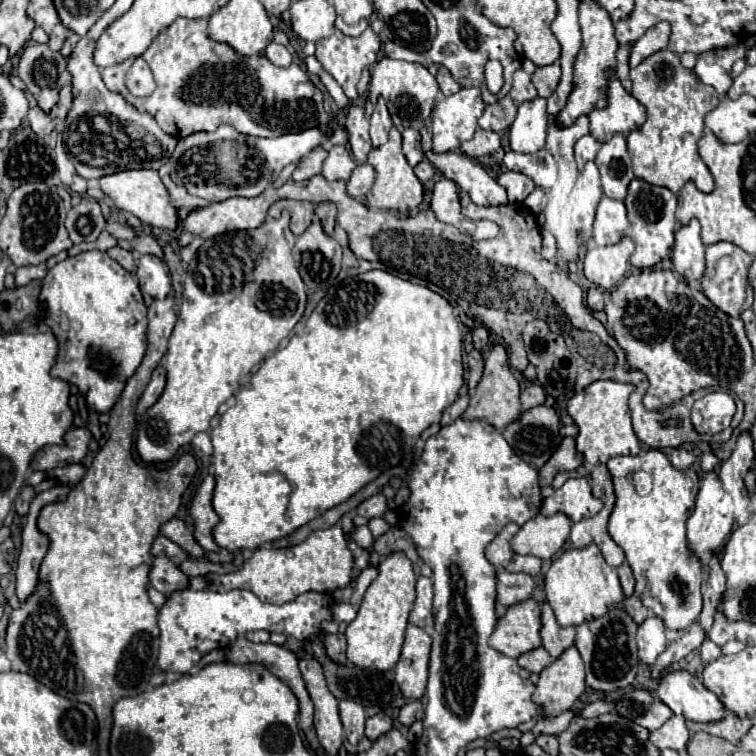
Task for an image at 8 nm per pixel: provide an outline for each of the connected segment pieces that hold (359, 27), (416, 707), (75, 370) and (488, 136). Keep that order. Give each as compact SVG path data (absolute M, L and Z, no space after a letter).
M337 16L337 20L335 20L335 28L339 28L339 30L341 30L343 34L347 34L347 36L359 36L367 26L369 26L369 22L367 22L367 20L361 20L361 22L359 22L359 24L355 24L355 26L345 24L341 16Z
M413 700L401 708L399 720L401 720L401 724L411 726L415 720L421 720L421 716L423 716L423 704L421 704L421 700Z
M91 250L69 256L47 272L41 302L47 306L43 324L49 324L59 340L59 356L51 374L75 384L95 412L109 412L147 348L147 306L139 286L107 252Z
M477 128L475 136L471 140L461 144L461 152L467 154L469 158L493 154L497 148L499 148L499 134L493 130L481 130L481 128Z

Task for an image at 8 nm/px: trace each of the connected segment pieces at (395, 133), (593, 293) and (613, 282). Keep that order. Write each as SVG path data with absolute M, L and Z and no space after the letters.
M391 128L389 132L389 140L379 146L373 148L369 152L369 164L375 168L377 176L375 176L375 184L367 194L367 206L373 210L397 210L397 212L409 212L413 208L417 208L423 200L423 186L417 180L417 176L413 174L413 168L409 166L409 162L405 160L403 152L401 152L401 132L397 128Z
M591 286L591 288L589 288L589 294L587 294L587 306L589 306L593 312L603 310L603 292L601 292L597 286Z
M625 238L615 246L591 246L585 256L587 280L603 290L617 286L627 274L633 248L635 244L631 238Z

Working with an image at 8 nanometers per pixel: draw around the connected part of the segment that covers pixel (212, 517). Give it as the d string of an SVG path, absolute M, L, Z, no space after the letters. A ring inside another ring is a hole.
M205 476L201 486L197 488L189 514L193 518L193 526L195 526L195 540L203 550L211 550L211 552L219 552L219 546L213 540L213 526L219 522L219 516L215 514L213 506L211 506L211 498L213 498L213 488L215 488L215 478L213 476Z

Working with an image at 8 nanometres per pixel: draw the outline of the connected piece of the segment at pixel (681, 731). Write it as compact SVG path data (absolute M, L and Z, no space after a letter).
M671 716L659 730L653 730L649 734L649 740L659 748L673 748L673 750L683 750L689 740L689 732L685 726L683 716Z

